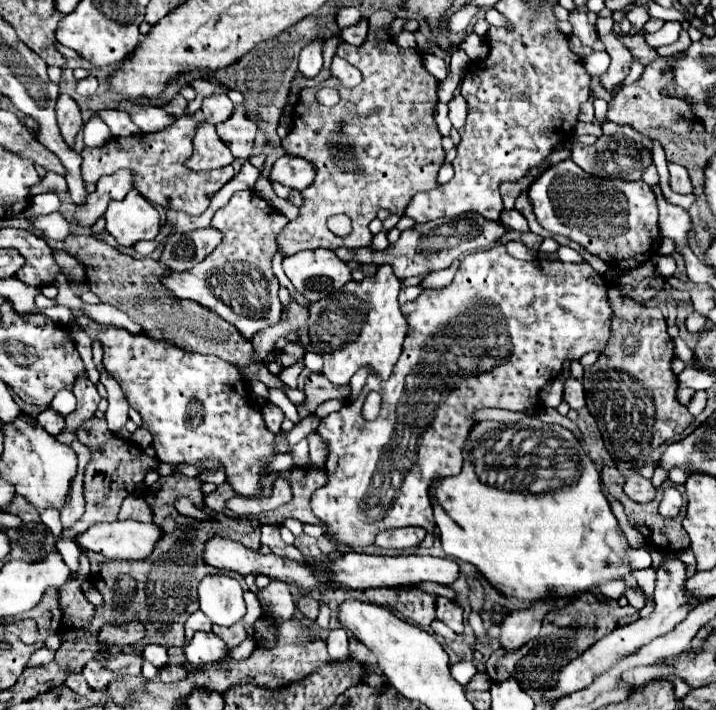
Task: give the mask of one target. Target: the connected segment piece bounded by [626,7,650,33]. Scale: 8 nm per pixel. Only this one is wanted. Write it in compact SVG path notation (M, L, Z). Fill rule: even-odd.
M637 7L633 10L628 11L626 17L630 21L631 25L636 28L636 31L640 33L646 21L648 21L650 18L650 15L646 9Z

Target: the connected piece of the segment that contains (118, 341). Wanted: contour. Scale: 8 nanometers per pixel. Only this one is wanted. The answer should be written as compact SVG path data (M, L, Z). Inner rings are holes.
M72 311L72 315L74 321L84 331L88 331L92 339L102 341L104 365L108 373L122 387L130 407L134 407L142 415L142 427L152 433L156 457L162 463L174 463L174 465L190 463L204 469L224 467L226 481L238 495L242 497L262 495L262 479L268 475L266 467L276 457L274 451L276 435L266 427L260 409L252 403L248 391L248 379L240 375L240 367L232 367L232 363L224 363L214 355L188 353L180 347L172 347L172 343L164 343L162 339L148 339L148 333L130 333L120 327L94 323L80 311Z

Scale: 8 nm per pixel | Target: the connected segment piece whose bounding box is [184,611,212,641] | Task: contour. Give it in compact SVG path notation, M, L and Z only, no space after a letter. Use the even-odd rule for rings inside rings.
M194 611L186 623L184 623L184 629L186 629L186 641L192 639L192 635L196 631L210 631L212 629L212 621L202 613L202 611Z

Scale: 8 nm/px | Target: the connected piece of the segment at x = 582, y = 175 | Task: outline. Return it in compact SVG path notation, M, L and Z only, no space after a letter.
M572 159L548 167L528 189L538 223L550 233L580 243L586 251L620 269L636 269L660 247L656 197L644 181L588 175Z

